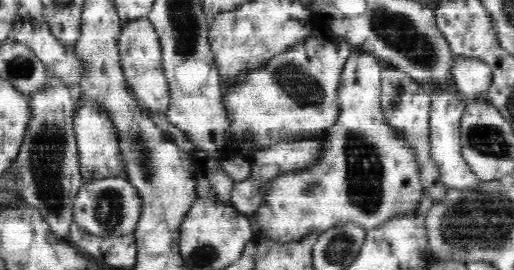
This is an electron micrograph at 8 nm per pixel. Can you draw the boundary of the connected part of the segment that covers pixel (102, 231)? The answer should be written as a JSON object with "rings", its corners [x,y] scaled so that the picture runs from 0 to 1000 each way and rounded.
{"rings":[[[243,648],[210,652],[160,678],[142,748],[142,815],[183,874],[259,870],[276,767],[278,733]]]}

